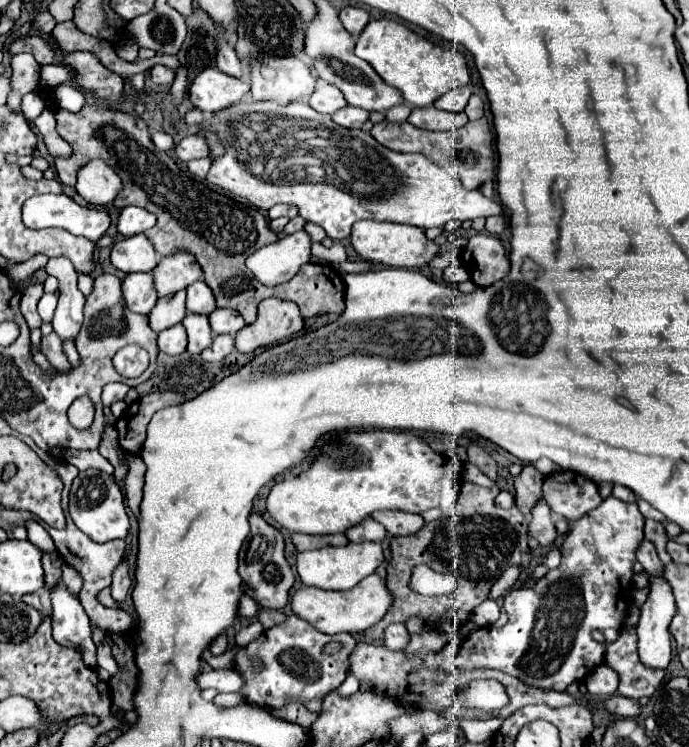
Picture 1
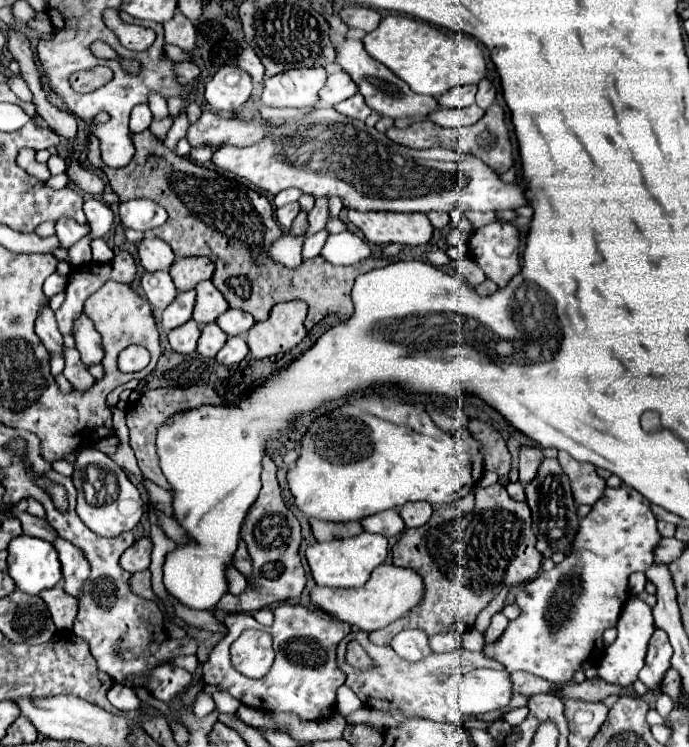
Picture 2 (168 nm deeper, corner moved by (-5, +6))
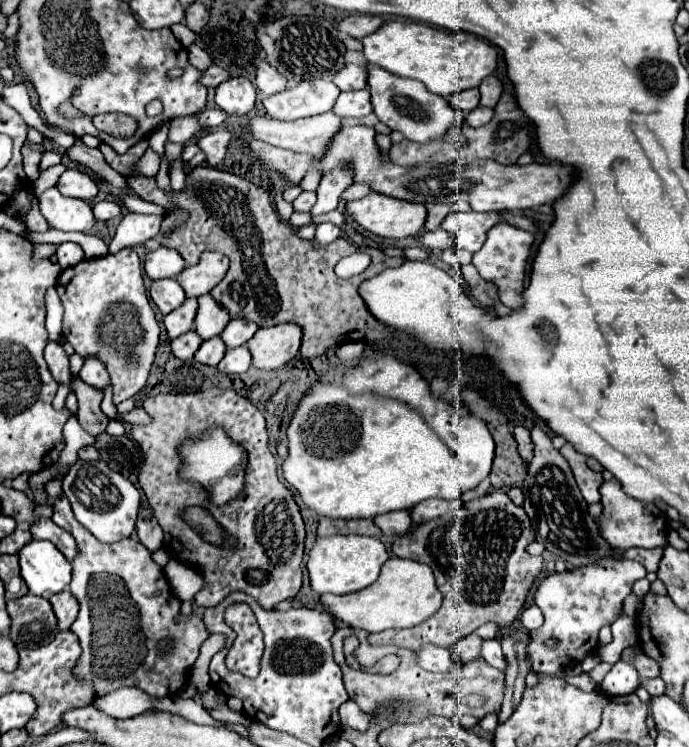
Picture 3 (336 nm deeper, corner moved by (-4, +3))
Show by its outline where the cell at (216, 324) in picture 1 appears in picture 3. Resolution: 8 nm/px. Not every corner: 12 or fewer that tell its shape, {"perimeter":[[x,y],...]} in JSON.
{"perimeter":[[233,318],[221,332],[227,348],[243,346],[257,324]]}

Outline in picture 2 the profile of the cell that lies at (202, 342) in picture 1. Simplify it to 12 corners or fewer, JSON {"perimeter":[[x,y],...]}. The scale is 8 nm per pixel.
{"perimeter":[[216,325],[202,327],[198,353],[214,357],[228,335]]}

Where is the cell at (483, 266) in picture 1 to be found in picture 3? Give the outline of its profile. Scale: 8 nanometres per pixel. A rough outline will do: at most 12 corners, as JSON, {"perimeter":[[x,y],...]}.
{"perimeter":[[495,224],[473,254],[507,308],[521,306],[533,234]]}

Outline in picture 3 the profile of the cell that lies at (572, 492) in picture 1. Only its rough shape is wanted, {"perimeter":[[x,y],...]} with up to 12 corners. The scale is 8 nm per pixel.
{"perimeter":[[569,444],[561,454],[569,462],[583,498],[599,502],[603,476],[587,466],[587,458]]}

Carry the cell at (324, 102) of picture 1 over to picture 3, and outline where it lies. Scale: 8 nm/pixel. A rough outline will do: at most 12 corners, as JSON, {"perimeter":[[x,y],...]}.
{"perimeter":[[345,64],[333,78],[343,92],[363,90],[365,66]]}

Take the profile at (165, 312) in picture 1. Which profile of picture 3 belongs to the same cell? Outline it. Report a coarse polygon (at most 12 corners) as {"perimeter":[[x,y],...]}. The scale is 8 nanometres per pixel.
{"perimeter":[[187,298],[165,316],[169,338],[193,328],[197,298]]}

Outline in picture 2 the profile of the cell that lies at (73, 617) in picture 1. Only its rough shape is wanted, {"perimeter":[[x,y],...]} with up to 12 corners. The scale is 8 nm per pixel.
{"perimeter":[[62,537],[54,541],[60,553],[64,589],[80,597],[90,573],[84,553]]}

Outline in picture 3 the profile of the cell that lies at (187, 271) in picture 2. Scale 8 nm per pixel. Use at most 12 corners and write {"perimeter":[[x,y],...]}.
{"perimeter":[[203,252],[199,264],[177,276],[187,296],[211,292],[225,276],[229,258]]}

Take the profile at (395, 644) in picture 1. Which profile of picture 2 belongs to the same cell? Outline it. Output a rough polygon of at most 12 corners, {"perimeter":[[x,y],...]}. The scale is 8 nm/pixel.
{"perimeter":[[406,629],[392,639],[398,655],[412,663],[432,653],[428,635]]}

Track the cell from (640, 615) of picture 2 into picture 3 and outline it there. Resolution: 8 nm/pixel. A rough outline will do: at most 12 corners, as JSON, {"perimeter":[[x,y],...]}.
{"perimeter":[[619,660],[601,682],[607,696],[635,692],[639,674],[633,662]]}

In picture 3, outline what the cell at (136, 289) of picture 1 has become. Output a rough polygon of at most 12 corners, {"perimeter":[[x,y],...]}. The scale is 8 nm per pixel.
{"perimeter":[[173,278],[153,280],[149,294],[161,314],[183,304],[185,292]]}

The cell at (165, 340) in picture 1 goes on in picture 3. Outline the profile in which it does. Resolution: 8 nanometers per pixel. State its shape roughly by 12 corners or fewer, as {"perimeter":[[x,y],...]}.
{"perimeter":[[189,330],[171,340],[179,360],[191,360],[201,346],[201,336]]}

